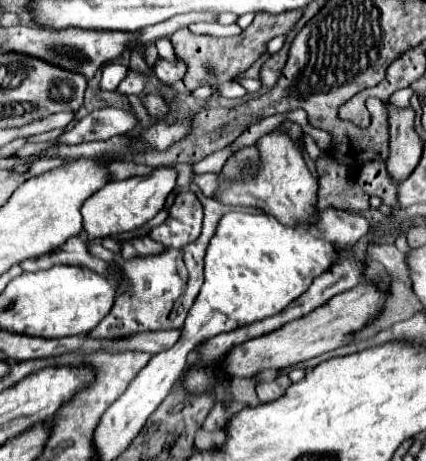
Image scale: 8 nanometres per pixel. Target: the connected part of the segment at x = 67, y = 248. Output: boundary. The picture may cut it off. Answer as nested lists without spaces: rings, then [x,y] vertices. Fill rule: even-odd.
[[[72,237],[70,241],[62,243],[58,249],[54,249],[48,255],[42,255],[38,259],[26,259],[20,263],[24,271],[38,271],[38,269],[50,269],[54,265],[84,265],[88,269],[98,269],[98,273],[106,273],[108,261],[96,259],[88,253],[88,243],[80,237]]]

